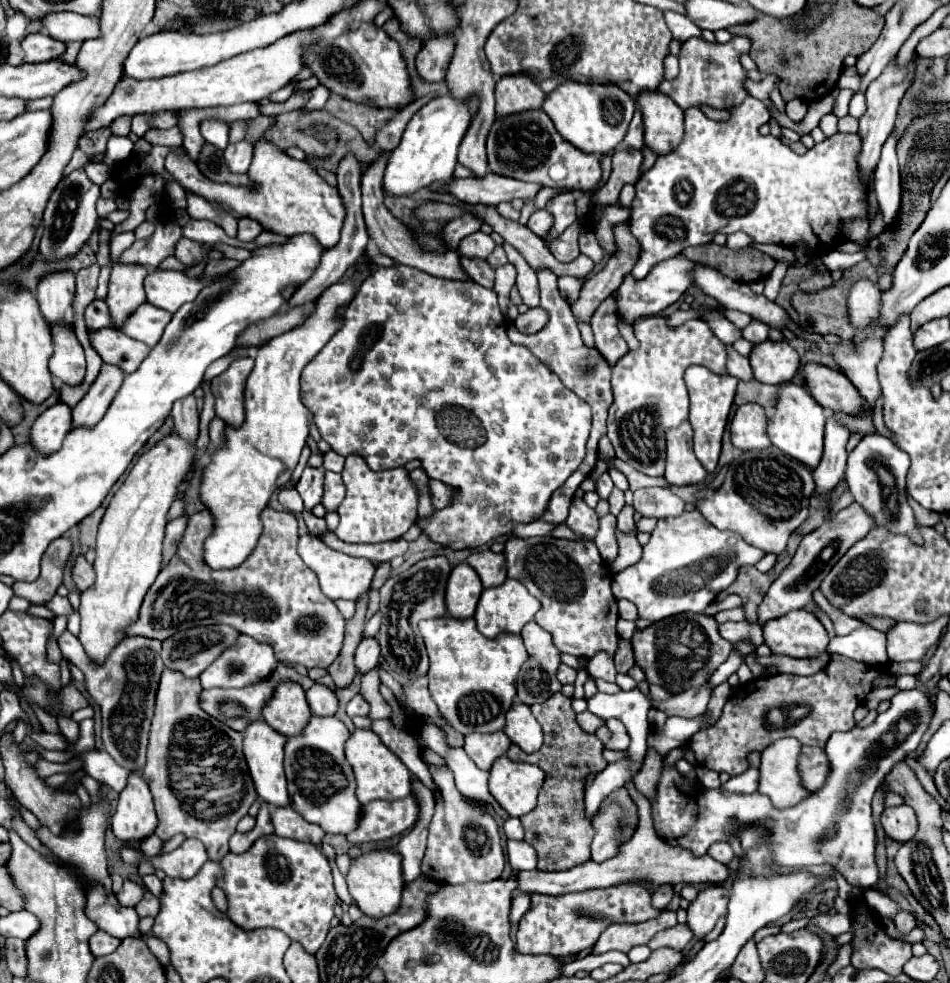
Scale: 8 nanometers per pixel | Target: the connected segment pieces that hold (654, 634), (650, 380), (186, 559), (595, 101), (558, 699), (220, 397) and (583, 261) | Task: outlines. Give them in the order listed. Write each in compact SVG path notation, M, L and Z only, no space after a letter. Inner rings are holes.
M671 616L651 624L645 630L637 630L633 636L635 662L645 670L651 684L663 686L671 694L679 694L689 688L705 684L719 664L727 660L733 644L723 640L717 630L717 622L711 616Z
M649 316L639 318L633 324L635 336L639 340L637 350L629 350L615 366L613 366L613 394L615 400L609 408L609 420L607 420L607 436L615 448L615 454L619 460L631 464L635 470L647 474L647 476L663 476L665 472L665 430L671 426L679 426L683 420L687 420L689 414L689 396L687 386L683 382L683 372L691 364L705 366L717 374L727 374L725 362L725 346L721 340L717 340L711 332L711 328L703 320L689 320L683 326L671 330L667 326L667 320L661 316Z
M265 508L261 520L263 534L245 564L233 570L211 570L203 564L201 554L205 536L213 530L213 518L207 510L193 514L185 528L185 534L193 534L193 542L179 542L177 554L145 594L139 618L125 628L125 636L165 640L191 626L231 624L237 632L271 644L279 660L297 662L305 668L329 668L343 646L345 618L335 602L321 592L315 572L297 554L295 516Z
M567 82L561 84L561 88L555 88L555 92L547 94L543 110L549 114L561 136L579 150L589 154L605 154L623 142L635 112L635 98L627 96L627 92L621 88L615 88L615 84Z
M561 692L553 694L543 704L532 705L531 712L545 734L541 750L535 754L525 754L519 746L513 744L507 752L509 760L535 764L545 772L545 784L539 792L535 810L521 818L525 826L525 840L537 852L539 870L569 870L589 860L589 844L591 836L595 836L591 820L595 814L585 816L585 782L591 774L599 774L607 768L607 760L603 758L603 742L595 734L587 734L579 728L571 708L571 698L565 698Z
M253 356L235 358L231 366L211 380L211 392L215 398L215 414L229 426L237 426L243 420L243 392L245 380L253 370Z
M581 254L577 260L563 264L563 262L553 262L549 268L555 276L573 276L573 278L587 278L593 272L593 262L585 254Z

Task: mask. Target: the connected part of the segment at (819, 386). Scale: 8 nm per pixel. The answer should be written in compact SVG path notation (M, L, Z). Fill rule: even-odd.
M809 362L803 366L803 378L811 396L829 412L859 414L865 408L865 400L861 400L857 388L839 370Z

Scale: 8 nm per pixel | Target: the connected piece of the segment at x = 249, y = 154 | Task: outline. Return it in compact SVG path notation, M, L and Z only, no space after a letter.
M247 140L229 144L225 148L225 162L233 172L245 174L249 170L249 164L253 160L253 144Z

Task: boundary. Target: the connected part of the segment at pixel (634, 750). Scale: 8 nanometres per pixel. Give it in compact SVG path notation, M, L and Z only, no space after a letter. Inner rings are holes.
M635 688L631 692L619 694L595 694L589 702L589 710L603 722L617 718L625 724L627 734L631 736L631 748L627 748L633 762L641 762L647 752L647 734L649 722L647 712L651 708L649 700Z

